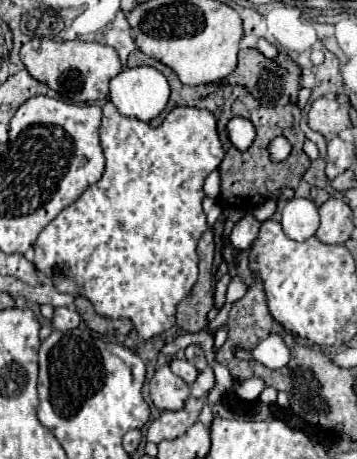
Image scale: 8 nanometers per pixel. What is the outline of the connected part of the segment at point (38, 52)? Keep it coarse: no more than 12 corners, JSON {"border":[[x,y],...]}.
{"border":[[31,39],[21,61],[73,103],[105,99],[113,47]]}

